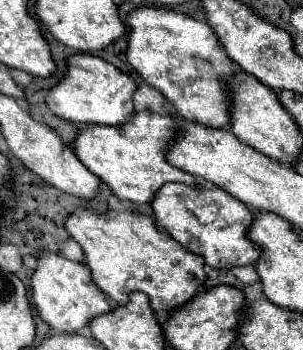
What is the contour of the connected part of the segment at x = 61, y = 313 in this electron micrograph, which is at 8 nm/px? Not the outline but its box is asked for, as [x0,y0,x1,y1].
[32,251,112,331]

